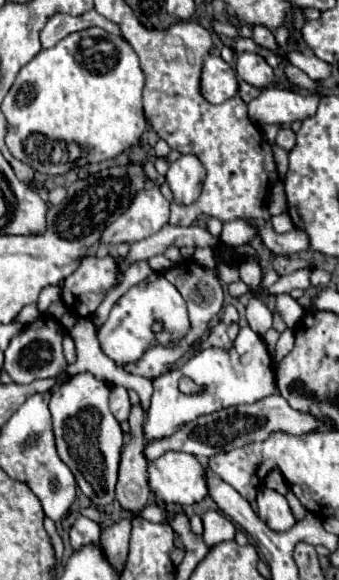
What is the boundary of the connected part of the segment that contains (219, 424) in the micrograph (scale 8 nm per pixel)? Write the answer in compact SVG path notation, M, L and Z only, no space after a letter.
M274 393L274 395L268 395L266 399L260 399L258 403L226 407L222 411L214 411L210 415L202 415L194 419L194 423L184 423L182 427L178 427L174 435L166 439L156 439L154 443L146 443L144 455L146 455L146 461L154 461L166 451L184 451L184 453L208 459L222 451L232 451L236 447L244 447L254 441L264 441L268 439L272 431L286 431L290 435L302 435L302 433L314 431L316 427L318 427L318 421L312 415L294 411L284 397Z

